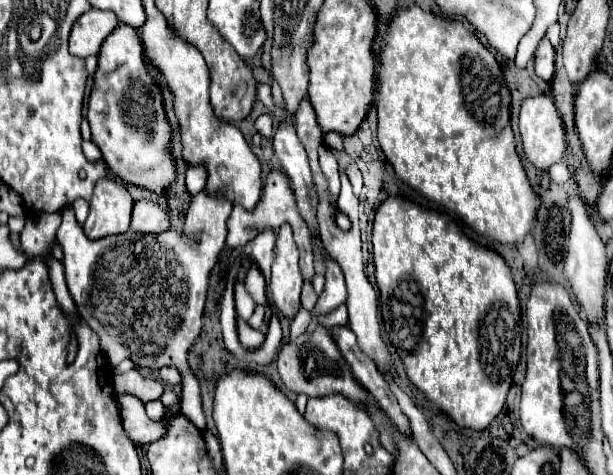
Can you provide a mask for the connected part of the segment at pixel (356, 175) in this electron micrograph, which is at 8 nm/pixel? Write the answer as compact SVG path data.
M353 162L350 163L345 170L345 173L352 185L354 194L359 196L363 188L363 179L357 165Z

